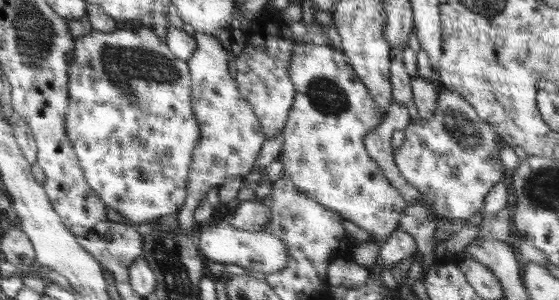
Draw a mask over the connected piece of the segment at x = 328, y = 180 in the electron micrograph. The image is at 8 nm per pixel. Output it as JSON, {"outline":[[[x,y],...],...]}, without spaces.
{"outline":[[[305,41],[297,43],[291,54],[289,77],[297,93],[282,129],[284,144],[279,159],[283,162],[285,177],[307,197],[339,212],[345,220],[366,229],[374,239],[383,241],[398,228],[399,220],[408,206],[399,190],[389,183],[379,164],[373,161],[363,146],[363,139],[383,121],[381,117],[385,117],[385,111],[378,108],[368,89],[356,77],[356,71],[347,63],[344,53],[332,46]]]}

